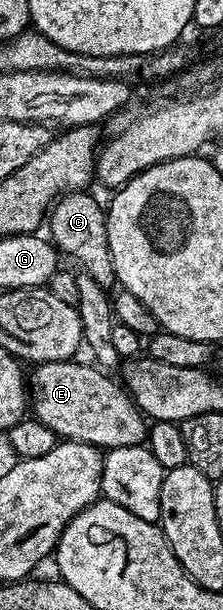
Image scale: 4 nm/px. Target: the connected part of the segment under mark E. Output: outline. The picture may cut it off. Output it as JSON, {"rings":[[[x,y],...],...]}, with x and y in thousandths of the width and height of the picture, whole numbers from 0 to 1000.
{"rings":[[[404,593],[184,595],[130,615],[152,685],[193,692],[269,721],[408,726],[448,736],[614,730],[659,718],[664,689],[587,648],[493,621],[475,607]]]}

